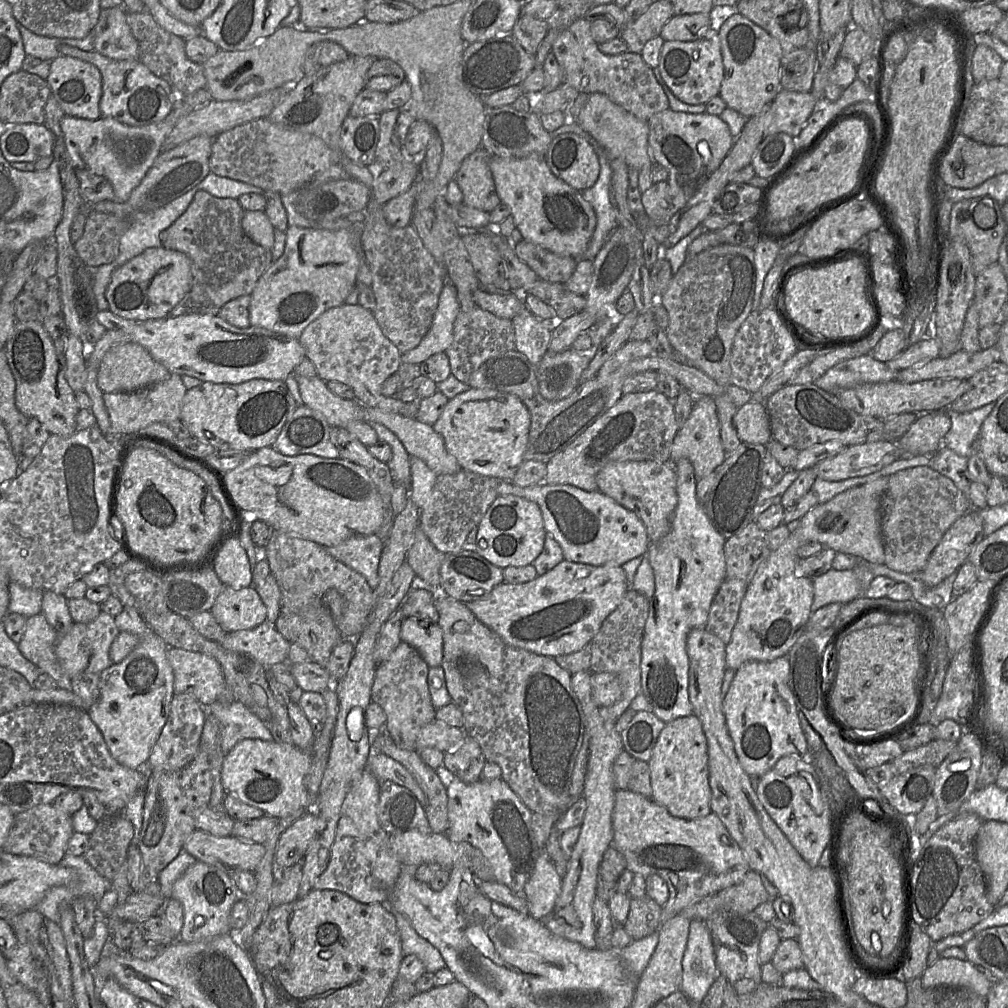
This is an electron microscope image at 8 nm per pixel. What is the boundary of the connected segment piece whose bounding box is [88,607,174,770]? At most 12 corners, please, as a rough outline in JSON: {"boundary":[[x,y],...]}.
{"boundary":[[134,607],[140,638],[99,675],[88,710],[113,758],[144,767],[174,696],[169,646]]}

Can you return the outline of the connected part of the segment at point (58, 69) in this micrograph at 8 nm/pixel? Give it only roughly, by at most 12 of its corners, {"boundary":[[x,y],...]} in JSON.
{"boundary":[[59,55],[46,81],[65,115],[101,117],[102,75]]}

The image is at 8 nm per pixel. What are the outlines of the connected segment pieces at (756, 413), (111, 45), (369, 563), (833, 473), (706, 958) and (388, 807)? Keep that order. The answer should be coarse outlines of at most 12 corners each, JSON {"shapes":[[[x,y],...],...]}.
{"shapes":[[[765,402],[739,407],[734,424],[741,442],[773,439]],[[124,2],[108,9],[95,51],[116,60],[139,60],[139,46]],[[354,534],[331,555],[365,577],[374,590],[384,541]],[[890,441],[850,446],[814,466],[817,477],[842,481],[901,459]],[[706,920],[690,921],[681,991],[701,1005],[720,973]],[[380,781],[377,817],[389,835],[431,833],[407,788]]]}

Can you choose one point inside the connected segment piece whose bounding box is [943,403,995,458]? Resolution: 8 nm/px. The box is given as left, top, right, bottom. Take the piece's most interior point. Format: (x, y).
(965, 429)

